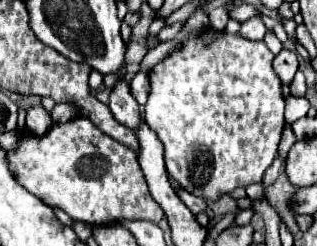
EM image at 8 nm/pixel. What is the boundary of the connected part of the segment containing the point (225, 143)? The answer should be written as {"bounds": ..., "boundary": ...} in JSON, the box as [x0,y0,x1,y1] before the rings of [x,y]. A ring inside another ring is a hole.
{"bounds":[145,30,285,200],"boundary":[[[223,30],[211,44],[207,44],[201,34],[189,36],[167,58],[153,66],[149,74],[151,90],[145,104],[145,120],[165,146],[165,166],[169,176],[177,180],[183,190],[205,200],[217,200],[219,194],[229,194],[237,186],[245,188],[261,182],[263,172],[273,164],[281,130],[285,126],[285,98],[281,80],[271,62],[273,54],[265,42],[253,42],[241,34]]]}

